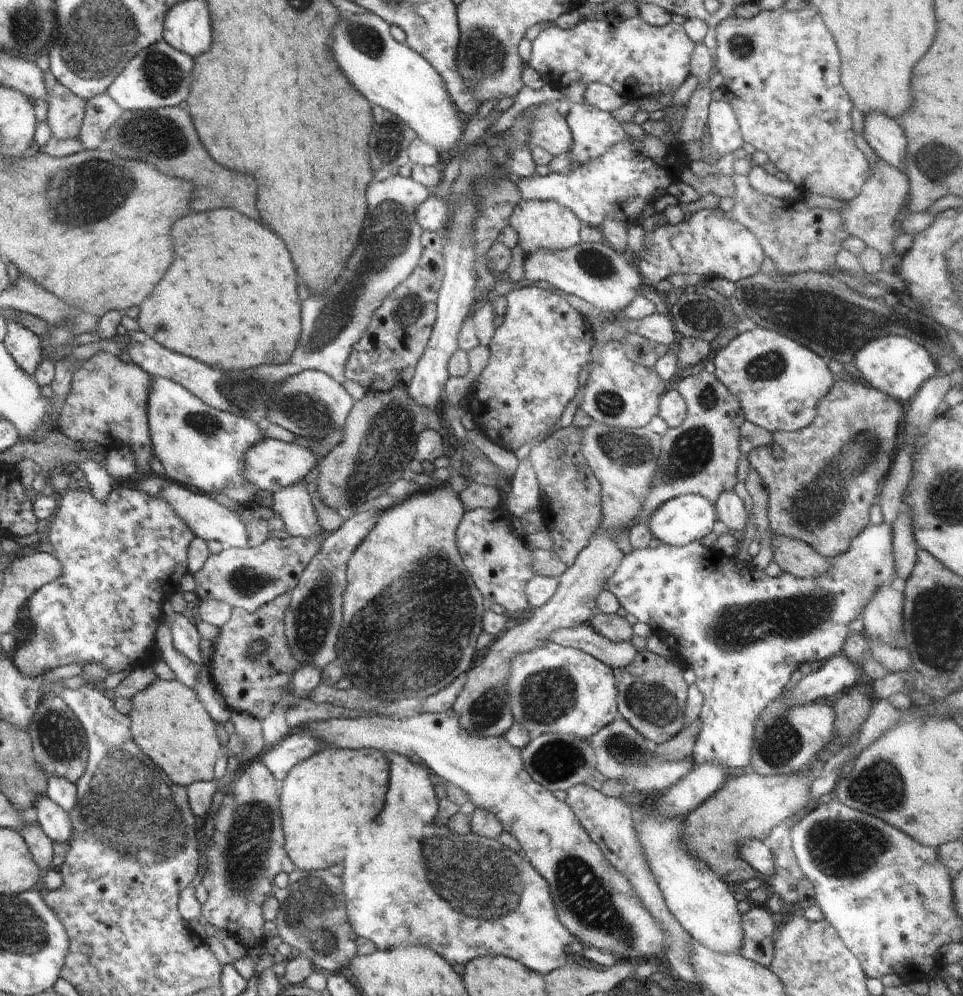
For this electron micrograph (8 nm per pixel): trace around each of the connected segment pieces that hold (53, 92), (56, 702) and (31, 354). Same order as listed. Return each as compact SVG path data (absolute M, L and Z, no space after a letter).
M50 71L43 72L47 87L47 123L51 136L59 139L78 136L87 101L70 92Z
M58 684L58 686L52 686L53 690L49 693L44 693L34 709L33 715L27 726L27 731L33 742L35 760L43 768L43 771L49 777L64 777L75 783L87 770L87 760L90 758L90 748L88 748L87 744L86 729L83 727L81 720L72 712L72 709L68 704L55 693L56 689L63 688L64 687L61 684Z
M8 319L4 346L17 365L27 373L35 373L44 356L44 342L37 329L29 328L22 322Z

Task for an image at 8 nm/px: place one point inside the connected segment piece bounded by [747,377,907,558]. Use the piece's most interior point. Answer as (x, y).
(821, 489)

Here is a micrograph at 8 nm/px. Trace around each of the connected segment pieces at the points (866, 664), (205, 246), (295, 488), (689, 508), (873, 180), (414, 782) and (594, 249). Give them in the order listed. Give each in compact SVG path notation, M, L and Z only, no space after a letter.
M850 632L844 643L843 654L851 661L858 663L870 678L884 678L886 670L872 657L866 639L865 633Z
M212 210L212 212L198 212L198 214L190 214L178 222L172 224L170 230L170 240L172 240L172 250L174 250L174 262L170 266L170 270L166 272L164 280L160 280L160 288L156 288L156 292L152 292L152 296L148 296L148 300L144 300L140 306L140 312L137 317L140 331L144 331L153 341L156 341L161 347L180 353L186 356L192 356L200 362L204 362L212 368L218 370L227 370L230 372L232 368L239 371L248 368L256 369L257 366L265 364L280 364L290 358L290 352L296 348L298 344L298 336L300 336L300 302L298 302L298 288L296 288L296 270L292 264L292 258L284 246L284 242L266 226L242 216L236 210Z
M306 481L284 487L273 496L271 508L283 520L286 532L293 537L310 538L326 532L318 524Z
M680 495L662 503L647 520L653 536L662 543L673 547L683 547L688 543L700 541L702 536L712 531L717 514L713 504L700 495Z
M874 159L868 162L866 181L859 190L858 196L848 200L848 205L838 212L842 217L846 232L875 248L884 258L884 254L894 252L892 240L898 236L900 208L906 202L909 194L909 180L904 171L888 164L884 159Z
M392 752L384 754L390 758L390 788L386 804L370 828L360 828L360 836L350 844L352 848L344 848L342 886L353 931L374 942L381 951L396 946L398 942L412 942L414 938L412 944L428 946L436 954L440 952L448 964L460 966L476 956L501 956L517 960L529 971L543 977L566 966L568 960L564 948L572 944L574 938L560 924L548 883L531 862L501 845L497 838L489 839L472 832L456 835L447 826L436 826L433 820L438 798L430 781L429 768L422 762L414 763L410 756Z
M605 241L585 243L567 249L542 249L526 258L524 279L543 281L546 287L574 294L592 304L595 314L610 317L622 311L635 297L636 290L644 285L641 274L636 270L632 256L614 250Z

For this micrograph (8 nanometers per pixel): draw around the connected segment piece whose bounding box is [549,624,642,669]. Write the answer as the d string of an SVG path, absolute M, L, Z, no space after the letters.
M590 624L559 630L549 640L563 647L583 650L590 656L600 659L611 669L628 666L639 652L642 652L638 651L631 641L612 642L609 638L598 634Z

